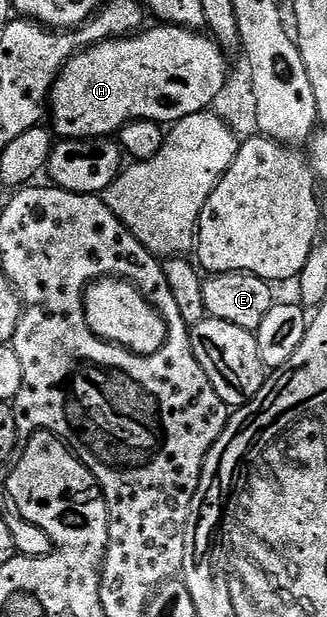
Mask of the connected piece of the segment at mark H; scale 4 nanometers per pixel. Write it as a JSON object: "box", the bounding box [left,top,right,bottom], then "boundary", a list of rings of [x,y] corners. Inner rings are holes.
{"box":[47,23,231,138],"boundary":[[[164,23],[154,26],[128,37],[114,37],[112,41],[90,45],[66,63],[53,84],[47,106],[51,121],[53,117],[52,132],[58,138],[117,135],[132,121],[176,123],[187,115],[206,112],[212,106],[231,74],[224,51],[211,38],[204,37],[204,32]]]}

